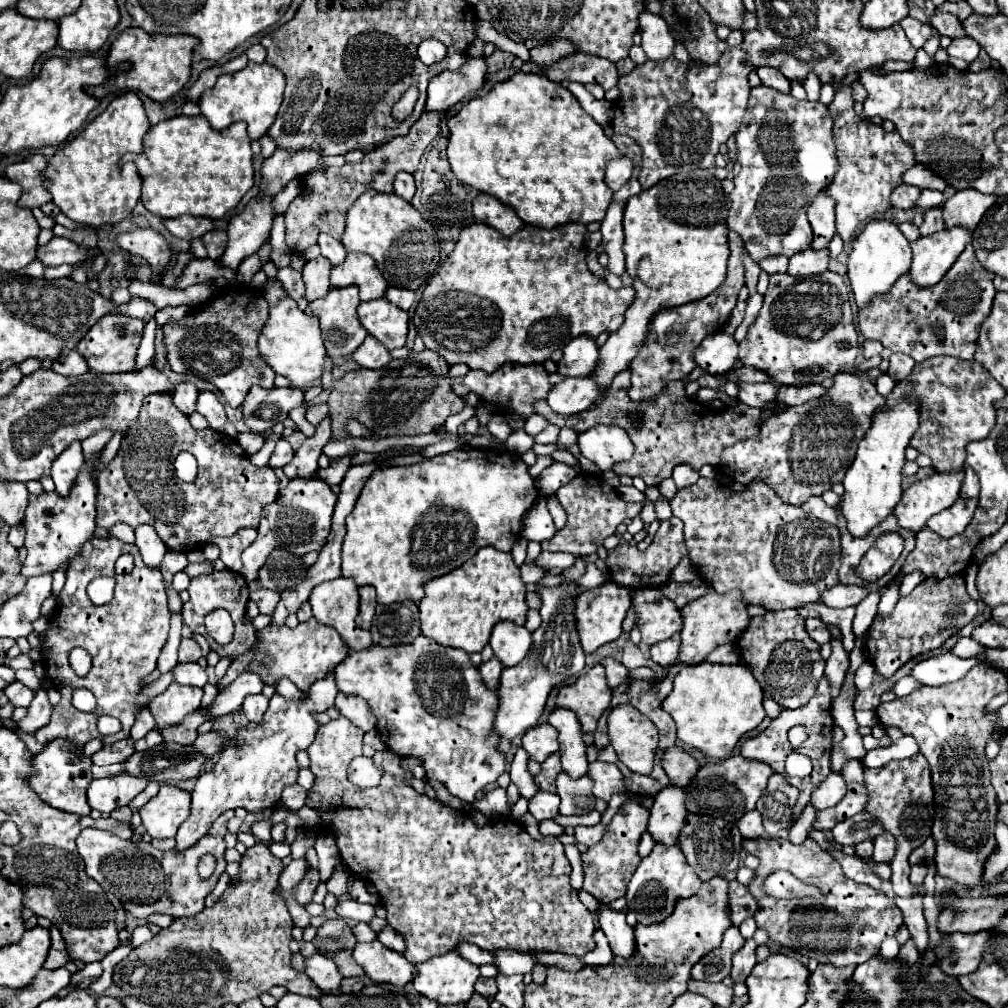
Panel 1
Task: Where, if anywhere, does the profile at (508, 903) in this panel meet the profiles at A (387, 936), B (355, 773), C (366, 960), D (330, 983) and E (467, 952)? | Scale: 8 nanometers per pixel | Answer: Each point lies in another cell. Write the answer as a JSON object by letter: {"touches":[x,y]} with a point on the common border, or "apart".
{"A":{"touches":[404,941]},"B":{"touches":[355,783]},"C":{"touches":[408,961]},"D":"apart","E":{"touches":[472,943]}}

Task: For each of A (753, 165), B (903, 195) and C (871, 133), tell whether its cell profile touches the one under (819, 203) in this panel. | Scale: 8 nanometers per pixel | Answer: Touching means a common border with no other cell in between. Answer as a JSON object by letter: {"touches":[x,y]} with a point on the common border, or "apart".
{"A":{"touches":[809,221]},"B":"apart","C":{"touches":[833,208]}}

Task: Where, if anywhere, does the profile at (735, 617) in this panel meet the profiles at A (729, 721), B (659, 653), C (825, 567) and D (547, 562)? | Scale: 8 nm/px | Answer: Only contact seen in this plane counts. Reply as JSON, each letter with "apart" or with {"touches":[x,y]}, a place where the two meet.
{"A":{"touches":[695,663]},"B":{"touches":[679,647]},"C":{"touches":[729,591]},"D":"apart"}

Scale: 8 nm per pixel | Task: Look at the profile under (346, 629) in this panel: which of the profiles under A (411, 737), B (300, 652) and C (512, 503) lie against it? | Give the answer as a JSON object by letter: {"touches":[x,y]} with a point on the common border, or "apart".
{"A":{"touches":[363,649]},"B":{"touches":[334,629]},"C":{"touches":[351,579]}}

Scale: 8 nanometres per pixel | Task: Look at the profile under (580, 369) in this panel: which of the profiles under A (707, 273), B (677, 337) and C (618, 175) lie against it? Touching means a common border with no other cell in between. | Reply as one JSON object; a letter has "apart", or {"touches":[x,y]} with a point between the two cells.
{"A":{"touches":[597,361]},"B":"apart","C":"apart"}

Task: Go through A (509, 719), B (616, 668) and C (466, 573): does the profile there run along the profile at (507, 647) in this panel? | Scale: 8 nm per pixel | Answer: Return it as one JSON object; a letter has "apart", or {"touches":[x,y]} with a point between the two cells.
{"A":{"touches":[525,655]},"B":"apart","C":{"touches":[501,621]}}

